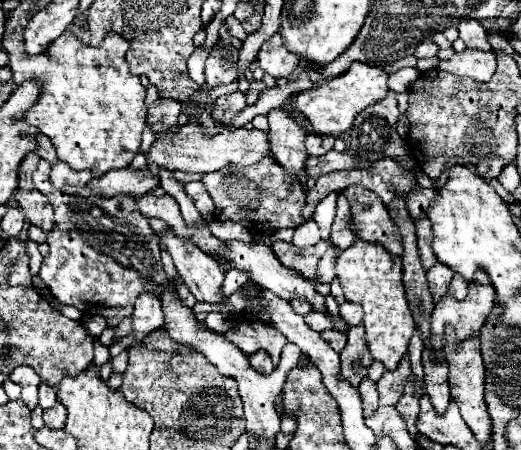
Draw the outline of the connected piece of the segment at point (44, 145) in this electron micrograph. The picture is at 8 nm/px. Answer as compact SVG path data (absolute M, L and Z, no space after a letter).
M36 132L36 142L38 142L38 150L36 150L36 154L38 154L40 158L48 160L50 164L58 162L58 158L56 158L56 150L54 150L54 146L52 146L50 138L44 138L44 134Z

